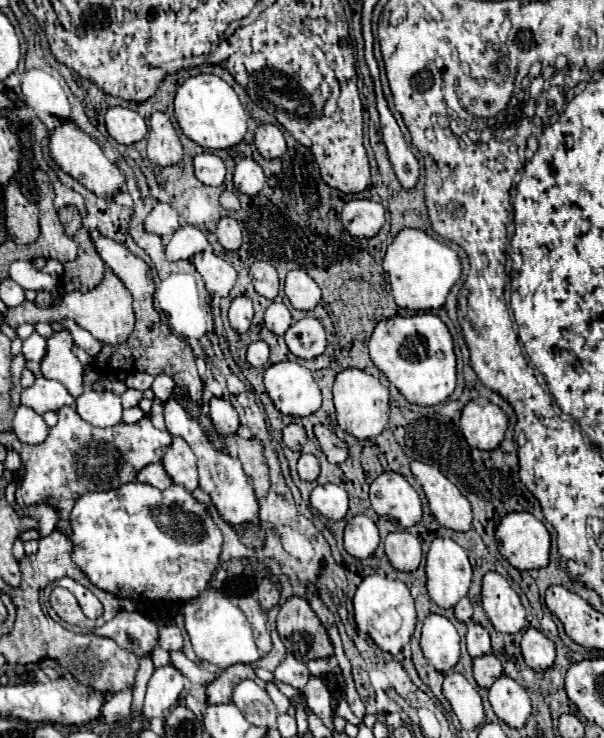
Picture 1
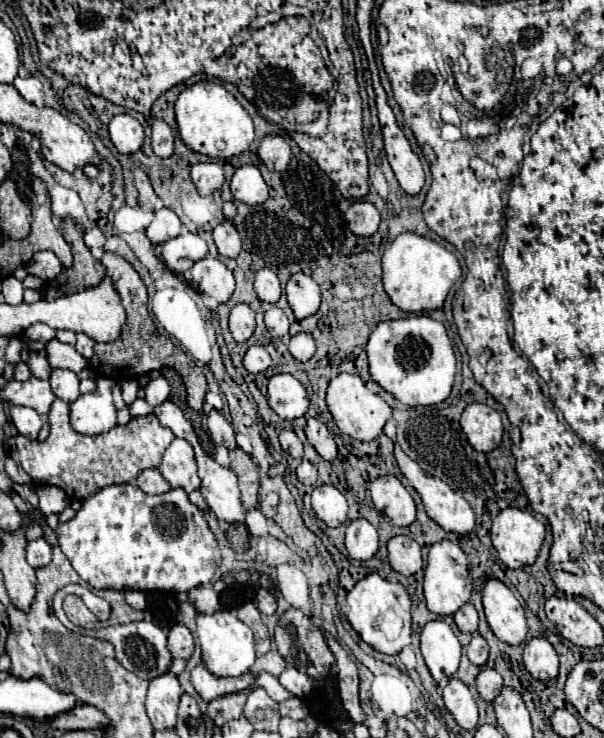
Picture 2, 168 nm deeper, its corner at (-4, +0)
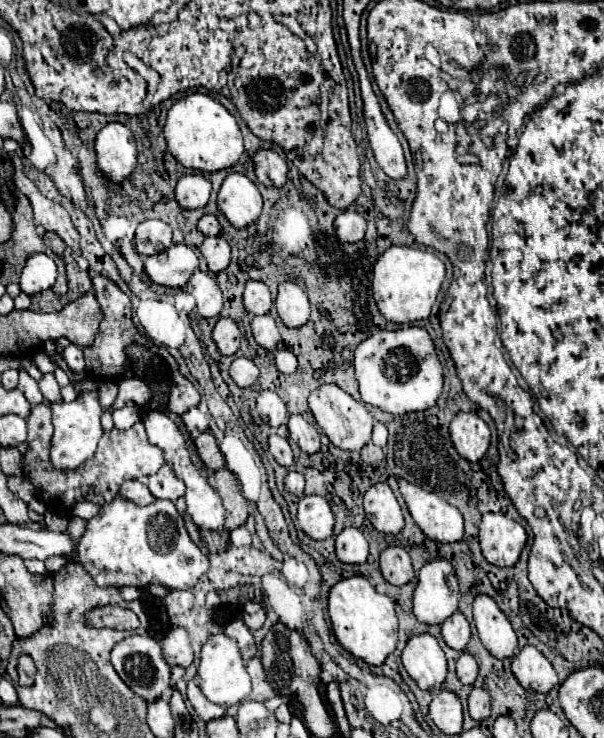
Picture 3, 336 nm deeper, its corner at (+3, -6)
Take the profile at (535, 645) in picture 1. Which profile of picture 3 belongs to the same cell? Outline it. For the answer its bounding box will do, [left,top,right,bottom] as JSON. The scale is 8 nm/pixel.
[511,647,559,693]

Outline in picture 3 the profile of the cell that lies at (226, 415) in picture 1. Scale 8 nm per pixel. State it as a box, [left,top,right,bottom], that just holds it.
[195,431,225,471]

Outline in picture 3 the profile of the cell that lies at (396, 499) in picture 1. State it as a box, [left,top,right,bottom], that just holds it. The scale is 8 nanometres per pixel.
[363,483,405,535]

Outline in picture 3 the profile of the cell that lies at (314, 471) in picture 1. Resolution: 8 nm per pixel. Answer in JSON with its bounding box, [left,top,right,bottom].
[285,471,305,497]

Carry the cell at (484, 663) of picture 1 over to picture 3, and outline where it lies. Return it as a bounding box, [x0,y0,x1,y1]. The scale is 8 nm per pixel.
[469,689,491,721]

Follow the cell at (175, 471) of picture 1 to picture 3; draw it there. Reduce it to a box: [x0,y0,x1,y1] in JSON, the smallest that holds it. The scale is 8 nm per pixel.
[147,463,185,501]

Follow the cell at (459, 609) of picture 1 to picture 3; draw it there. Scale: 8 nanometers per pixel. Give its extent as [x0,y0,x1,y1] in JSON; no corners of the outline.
[441,611,471,651]

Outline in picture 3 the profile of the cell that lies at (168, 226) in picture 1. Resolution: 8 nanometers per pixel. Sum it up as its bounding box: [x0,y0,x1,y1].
[133,219,171,255]

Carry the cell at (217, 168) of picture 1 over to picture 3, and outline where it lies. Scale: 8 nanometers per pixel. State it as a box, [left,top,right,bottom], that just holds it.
[175,175,211,209]

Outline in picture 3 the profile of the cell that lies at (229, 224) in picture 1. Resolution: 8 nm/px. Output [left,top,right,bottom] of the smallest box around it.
[201,237,231,273]

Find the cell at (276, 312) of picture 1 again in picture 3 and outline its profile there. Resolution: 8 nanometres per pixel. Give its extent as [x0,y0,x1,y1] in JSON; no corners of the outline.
[251,315,279,351]

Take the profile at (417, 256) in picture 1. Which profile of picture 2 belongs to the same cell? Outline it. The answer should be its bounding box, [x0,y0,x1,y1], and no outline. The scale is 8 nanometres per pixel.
[382,233,462,313]

